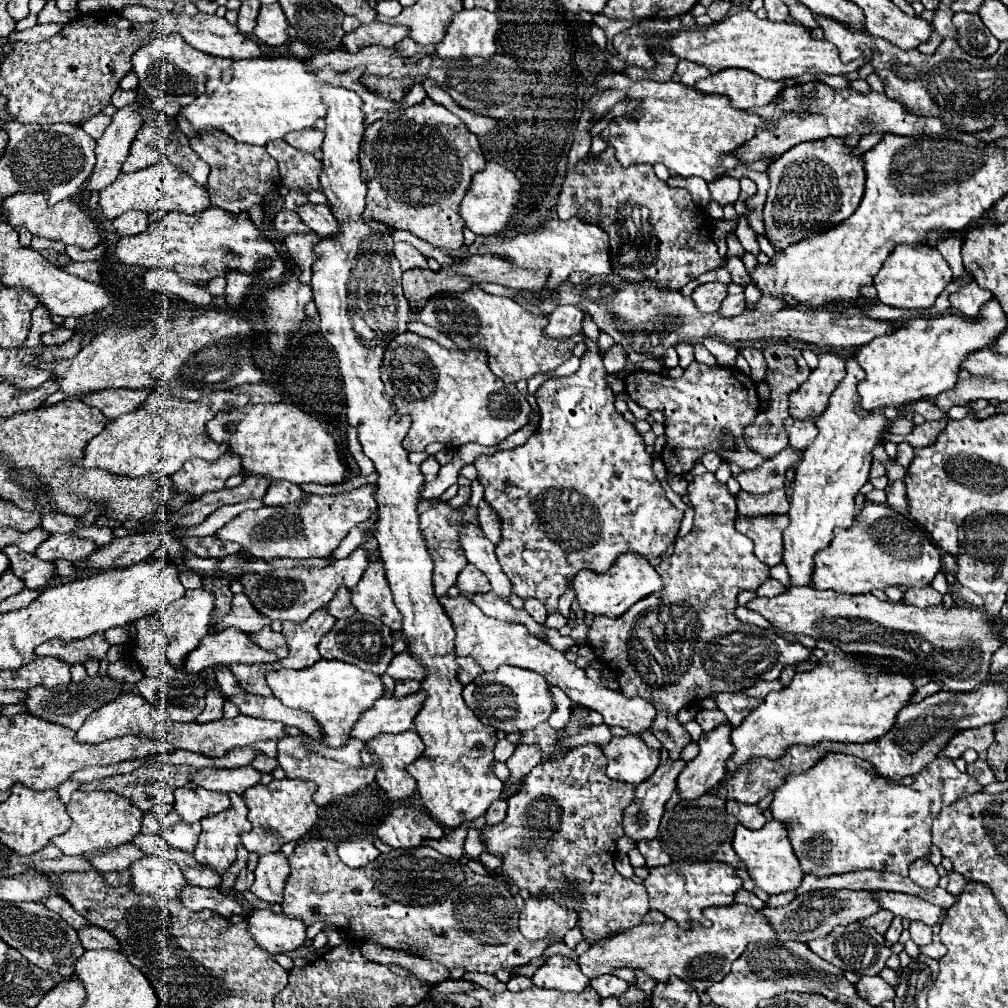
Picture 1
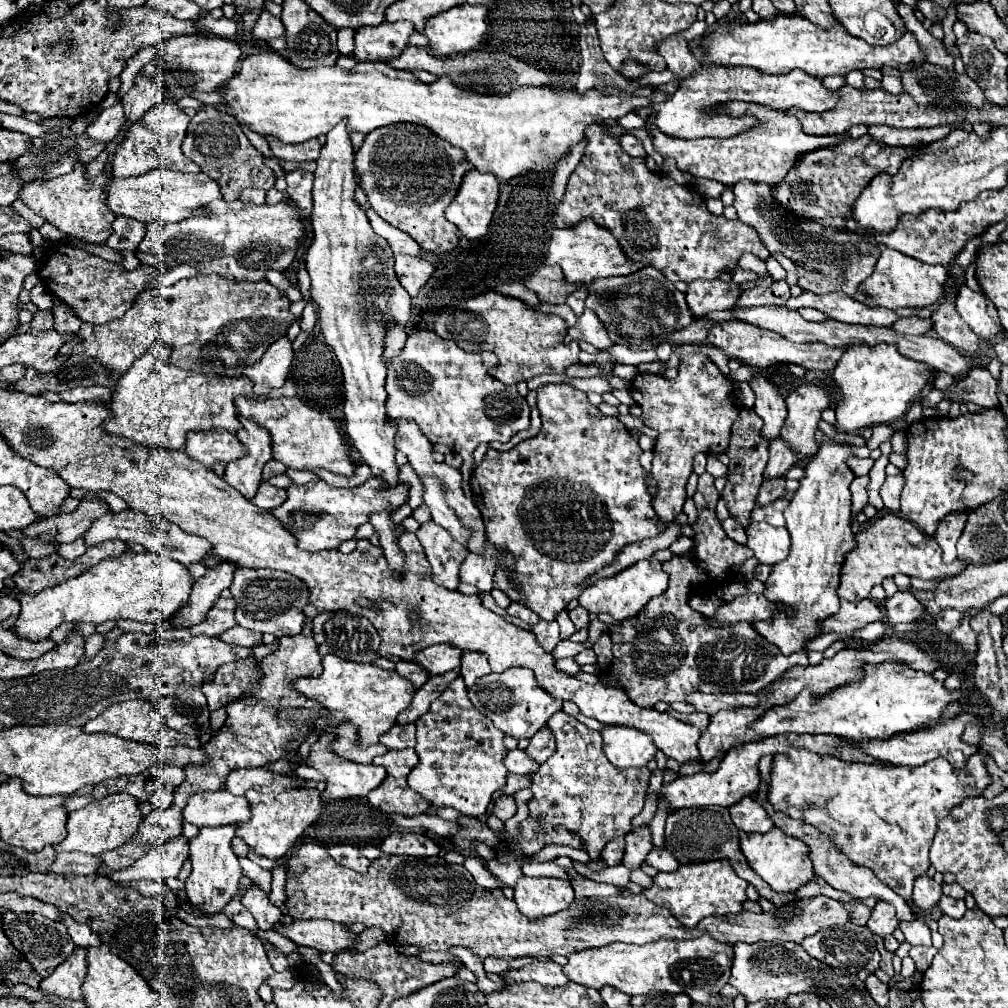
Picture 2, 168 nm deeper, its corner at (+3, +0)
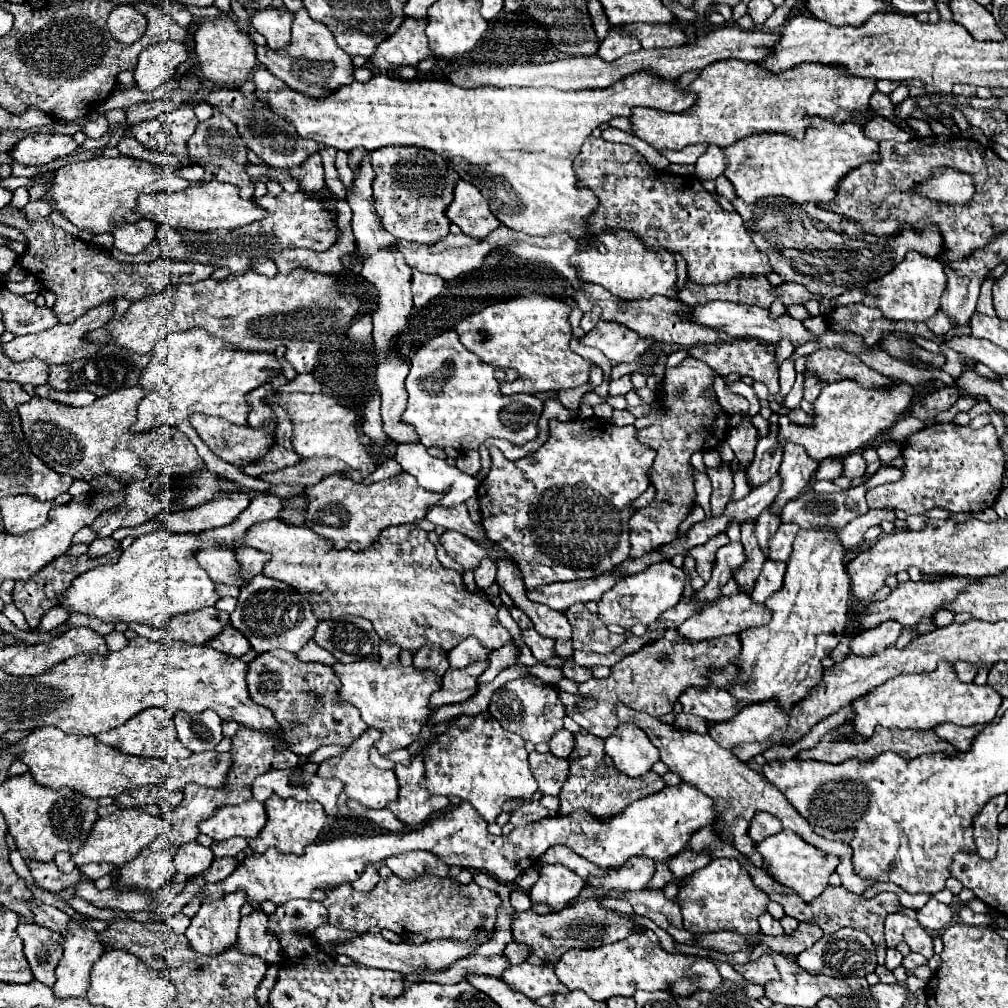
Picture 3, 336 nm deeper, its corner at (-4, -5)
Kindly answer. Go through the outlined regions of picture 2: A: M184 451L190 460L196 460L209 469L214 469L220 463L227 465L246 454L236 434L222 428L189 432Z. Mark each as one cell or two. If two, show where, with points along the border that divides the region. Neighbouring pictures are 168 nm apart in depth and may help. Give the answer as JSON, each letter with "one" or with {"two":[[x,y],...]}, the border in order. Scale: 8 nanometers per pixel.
{"A":"one"}

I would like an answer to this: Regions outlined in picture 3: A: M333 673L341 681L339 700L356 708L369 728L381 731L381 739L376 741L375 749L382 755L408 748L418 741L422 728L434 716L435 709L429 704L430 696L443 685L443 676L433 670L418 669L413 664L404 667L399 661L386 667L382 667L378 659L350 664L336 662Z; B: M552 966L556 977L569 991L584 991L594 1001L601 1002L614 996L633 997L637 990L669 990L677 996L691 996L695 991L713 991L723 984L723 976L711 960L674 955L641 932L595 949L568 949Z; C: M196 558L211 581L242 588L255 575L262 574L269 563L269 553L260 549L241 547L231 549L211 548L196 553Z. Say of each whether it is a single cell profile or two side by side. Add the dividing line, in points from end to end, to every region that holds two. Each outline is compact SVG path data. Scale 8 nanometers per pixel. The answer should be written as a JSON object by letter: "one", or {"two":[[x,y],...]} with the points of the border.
{"A":"one","B":"one","C":{"two":[[234,549],[236,559],[239,562],[240,573],[247,581]]}}

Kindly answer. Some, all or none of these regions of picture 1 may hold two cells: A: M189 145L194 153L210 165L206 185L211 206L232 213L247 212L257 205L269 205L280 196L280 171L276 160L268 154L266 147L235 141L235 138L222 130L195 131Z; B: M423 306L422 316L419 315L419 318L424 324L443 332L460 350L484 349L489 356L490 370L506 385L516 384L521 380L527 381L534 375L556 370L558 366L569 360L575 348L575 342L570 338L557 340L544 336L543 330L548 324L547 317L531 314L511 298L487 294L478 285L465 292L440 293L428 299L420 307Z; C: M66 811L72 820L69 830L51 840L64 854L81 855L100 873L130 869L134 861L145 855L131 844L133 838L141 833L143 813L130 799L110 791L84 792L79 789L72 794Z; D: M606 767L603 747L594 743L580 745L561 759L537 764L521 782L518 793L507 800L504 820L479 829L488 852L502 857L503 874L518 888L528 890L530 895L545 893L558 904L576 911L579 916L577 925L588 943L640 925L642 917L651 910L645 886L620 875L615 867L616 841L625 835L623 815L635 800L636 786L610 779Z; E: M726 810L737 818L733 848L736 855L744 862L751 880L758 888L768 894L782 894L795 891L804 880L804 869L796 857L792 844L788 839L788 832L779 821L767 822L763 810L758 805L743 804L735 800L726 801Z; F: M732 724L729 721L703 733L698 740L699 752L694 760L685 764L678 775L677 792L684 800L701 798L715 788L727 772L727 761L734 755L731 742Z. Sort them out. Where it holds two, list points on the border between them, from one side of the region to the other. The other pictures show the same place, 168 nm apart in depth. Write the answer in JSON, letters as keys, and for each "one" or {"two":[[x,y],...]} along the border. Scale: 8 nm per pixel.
{"A":"one","B":"one","C":{"two":[[130,842],[127,841],[116,847],[104,847],[80,854]]},"D":"one","E":{"two":[[737,823],[739,822],[750,829],[758,829],[767,823]]},"F":"one"}

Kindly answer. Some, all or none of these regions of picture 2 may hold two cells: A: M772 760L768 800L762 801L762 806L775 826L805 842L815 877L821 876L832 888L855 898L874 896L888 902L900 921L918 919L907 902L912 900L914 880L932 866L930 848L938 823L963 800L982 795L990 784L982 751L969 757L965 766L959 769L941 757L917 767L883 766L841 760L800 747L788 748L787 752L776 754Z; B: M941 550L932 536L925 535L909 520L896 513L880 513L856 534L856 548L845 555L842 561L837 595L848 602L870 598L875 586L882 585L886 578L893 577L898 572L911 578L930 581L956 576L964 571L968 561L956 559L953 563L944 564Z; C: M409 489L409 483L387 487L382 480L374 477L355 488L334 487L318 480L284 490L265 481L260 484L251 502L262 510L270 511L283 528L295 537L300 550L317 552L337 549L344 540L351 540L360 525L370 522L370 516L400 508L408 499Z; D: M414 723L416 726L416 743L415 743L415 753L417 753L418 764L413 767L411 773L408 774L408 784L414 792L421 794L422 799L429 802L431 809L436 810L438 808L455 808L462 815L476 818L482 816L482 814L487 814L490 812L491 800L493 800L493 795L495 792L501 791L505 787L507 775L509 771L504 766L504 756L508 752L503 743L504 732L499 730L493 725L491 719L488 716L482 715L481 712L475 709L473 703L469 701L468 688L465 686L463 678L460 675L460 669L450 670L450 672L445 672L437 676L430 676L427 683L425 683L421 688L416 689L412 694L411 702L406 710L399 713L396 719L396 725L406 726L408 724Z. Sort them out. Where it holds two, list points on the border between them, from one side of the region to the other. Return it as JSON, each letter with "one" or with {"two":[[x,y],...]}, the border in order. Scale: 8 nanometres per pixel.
{"A":{"two":[[767,800],[775,811],[816,827],[853,863],[868,867],[907,901]]},"B":"one","C":{"two":[[286,490],[284,501],[269,510]]},"D":{"two":[[459,675],[430,704],[425,713],[413,722]]}}

